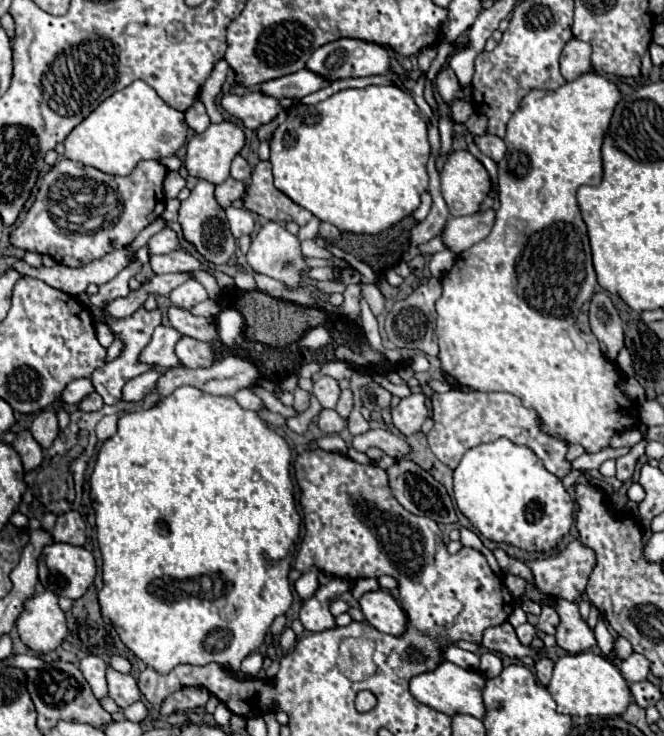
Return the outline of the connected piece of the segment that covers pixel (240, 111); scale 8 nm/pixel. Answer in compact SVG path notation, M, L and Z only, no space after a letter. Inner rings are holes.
M254 90L246 96L226 94L222 98L222 106L232 116L236 116L246 128L252 128L252 130L258 130L260 126L272 122L282 110L278 98L270 98L260 90Z

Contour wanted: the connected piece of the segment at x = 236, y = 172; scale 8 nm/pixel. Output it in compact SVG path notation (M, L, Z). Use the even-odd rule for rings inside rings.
M236 156L234 162L232 162L232 172L230 172L230 176L232 176L234 180L246 182L246 180L250 178L250 174L252 174L252 168L250 168L248 160L242 158L242 156Z

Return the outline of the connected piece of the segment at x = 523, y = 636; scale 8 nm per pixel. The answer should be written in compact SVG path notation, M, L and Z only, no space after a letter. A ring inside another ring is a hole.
M526 622L526 624L522 624L522 626L516 628L516 636L518 636L518 640L520 640L524 646L530 646L534 636L536 636L536 630L534 630L534 626L530 626L530 624Z

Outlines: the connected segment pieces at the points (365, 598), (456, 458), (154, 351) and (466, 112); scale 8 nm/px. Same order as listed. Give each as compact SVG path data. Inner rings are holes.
M388 590L364 592L358 604L362 608L362 614L366 616L366 622L372 624L376 630L394 636L400 636L404 632L406 616Z
M452 388L444 394L432 394L432 406L434 406L434 410L432 410L434 428L428 432L428 444L430 444L432 452L452 470L460 464L462 456L470 448L484 444L484 442L494 442L496 438L506 436L516 444L524 444L524 446L532 448L536 452L536 456L544 462L544 466L558 478L564 478L570 472L570 462L566 462L566 458L564 458L568 444L564 440L544 434L538 428L536 412L530 408L524 408L520 398L514 394Z
M158 326L154 330L150 344L140 354L140 360L152 366L160 366L160 368L182 368L182 364L178 362L178 356L174 354L174 346L180 340L180 336L182 334L174 328Z
M456 98L452 104L450 104L450 116L456 124L466 124L466 120L474 114L472 106L464 100L464 98Z

